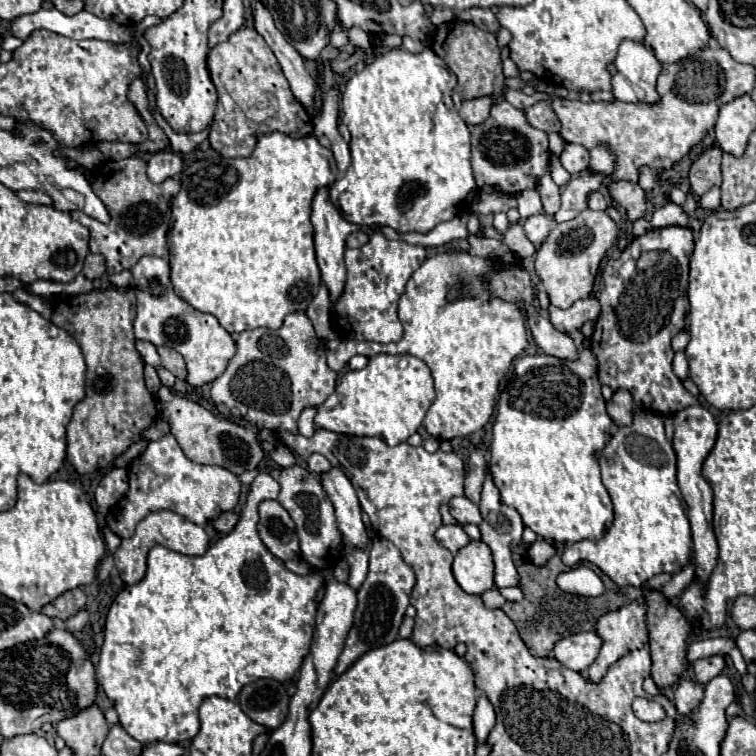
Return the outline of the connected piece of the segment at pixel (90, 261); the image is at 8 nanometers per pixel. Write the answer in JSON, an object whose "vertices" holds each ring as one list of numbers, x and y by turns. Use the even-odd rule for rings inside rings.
{"vertices":[[88,254,86,256,86,262,84,262,84,276,88,280,94,280,94,278,100,278,104,272,106,272,106,264,104,264,104,256,98,256,98,254]]}

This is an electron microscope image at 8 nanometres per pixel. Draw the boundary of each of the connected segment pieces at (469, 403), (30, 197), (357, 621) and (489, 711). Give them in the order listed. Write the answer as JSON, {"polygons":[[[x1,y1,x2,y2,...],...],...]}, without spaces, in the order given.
{"polygons":[[[450,252,438,254,428,258,408,280,406,292,398,304,398,318,404,326,404,336,396,344,378,344,378,342,360,342,358,352,364,356,376,354,412,354,428,364,432,370,432,378,436,384,436,400,432,402,424,426,434,438,452,440,464,438,472,432,478,432,486,426,494,412,496,396,498,396,498,382,508,372,512,360,524,352,528,346,526,340,526,326,522,320,522,312,516,304,490,298,488,292,480,284,480,276,488,270,490,260,472,256,468,252]],[[16,192,16,196,24,202,32,202,32,204,50,204,50,196,44,192]],[[380,536,372,538,370,548,370,572,364,584,358,588,358,608,354,614,354,626,344,642,344,650,336,664,336,676,344,674,364,652,390,644,398,638,398,628,404,618,406,606,410,604,410,592,414,586,414,572,408,564,404,564,398,548]],[[480,694,478,706,476,706,476,712,474,712,474,734,476,734,478,744,486,742,494,724,496,724,496,712,494,712,490,700,484,694]]]}

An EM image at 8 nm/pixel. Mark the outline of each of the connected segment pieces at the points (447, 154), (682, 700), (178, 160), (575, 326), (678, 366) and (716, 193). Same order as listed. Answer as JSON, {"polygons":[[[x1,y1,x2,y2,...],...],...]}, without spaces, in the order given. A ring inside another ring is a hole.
{"polygons":[[[394,48,382,56,378,56,374,62,366,64,366,68,358,74,354,74,348,82,346,88,342,92,342,122,348,126,352,140,350,140,350,152,352,152,352,164,346,170,346,174,342,178,338,178,334,182,336,190,338,190,338,206,342,210,342,216,358,226,390,226,396,232,418,232,418,234,428,234,436,224,452,220,454,216,458,216,462,210,466,210,470,196,476,192,476,182,474,182,474,174,472,174,472,166,470,166,470,132,466,128,466,122,460,118,458,110,452,104,452,90,456,86,456,76,446,68,444,60,440,56,436,56,430,48,422,50,420,54,412,54,408,50,402,48]],[[684,678,674,688,674,706,680,714,688,714,698,706,698,700,702,700,702,692,704,688,700,684,690,678]],[[162,150,148,156,148,178,154,184,164,182,166,178,172,178,182,170,182,156,172,150]],[[590,296,574,302,566,310,550,306,548,316,550,316,550,322,552,322,552,326,556,330,560,330,564,334,570,334,574,330,580,330,584,322,595,322,598,320,598,316,600,316,600,302,598,302,598,298]],[[676,352,674,356,674,374,684,380,688,376,688,358,684,352]],[[714,186,710,192,706,192,700,202,698,202,698,208,702,210,716,210,720,206,720,190]]]}

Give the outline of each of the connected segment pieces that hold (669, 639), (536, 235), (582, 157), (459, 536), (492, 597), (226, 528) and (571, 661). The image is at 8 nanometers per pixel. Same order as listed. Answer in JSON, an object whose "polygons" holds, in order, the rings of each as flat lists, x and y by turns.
{"polygons":[[[650,590,646,594,646,604,648,604,648,632,650,632,650,656,652,656,652,680,656,682,656,686,662,688,670,688,674,686,686,666,684,660,684,652,686,652,686,636,690,632,686,620,682,618,680,610,674,608,660,592]],[[534,214,524,220,526,236,530,242,534,242,534,246,542,244,542,240,550,234,552,226,554,226,554,220,548,214]],[[566,144,564,152,560,154,560,164,571,175,579,174,584,170,584,167,588,167,589,160,590,152,584,146,578,146,578,144]],[[444,524,444,526,440,526,436,530,436,542,442,544,444,548,448,548,452,554,456,554,460,548,464,548,470,542,470,538,462,530,462,526,458,526,458,524,446,526]],[[496,588,484,592,484,594,482,594,482,600,484,600,484,604,486,604,488,608,502,608,504,602,506,602,506,600,500,596,500,592,498,592]],[[224,512,224,514,220,514,220,516,214,520,214,528,216,528,218,532,222,532,222,534,228,534,228,532,234,528,236,522,238,522,238,514,236,514,236,512]],[[580,632,580,634,574,634,574,636,562,638,554,646,552,654,566,668,582,672,598,658,602,642,604,640,596,632]]]}

